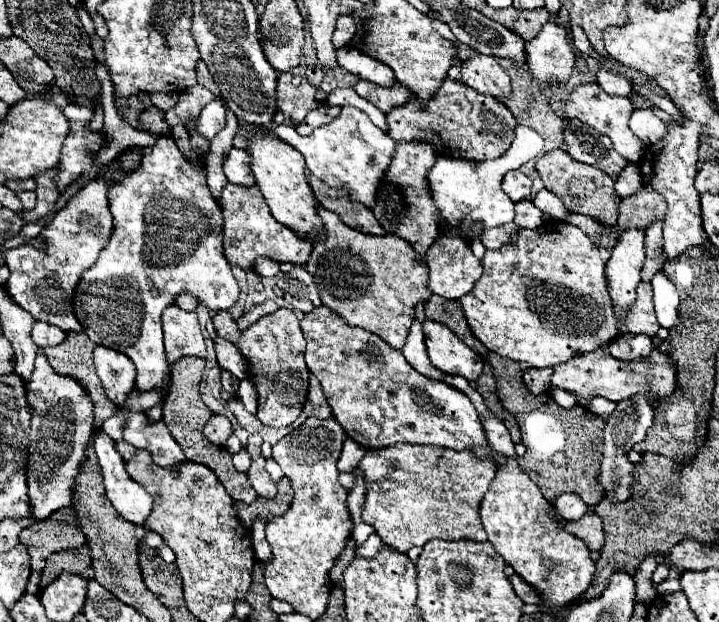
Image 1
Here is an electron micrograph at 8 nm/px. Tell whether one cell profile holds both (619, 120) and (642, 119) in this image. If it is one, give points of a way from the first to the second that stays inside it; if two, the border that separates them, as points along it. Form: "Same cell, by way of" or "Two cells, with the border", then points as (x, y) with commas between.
Two cells, with the border (634, 110), (630, 119), (631, 130), (633, 131), (633, 134), (639, 136), (639, 138), (641, 138), (641, 140), (643, 140), (643, 142), (646, 145)

